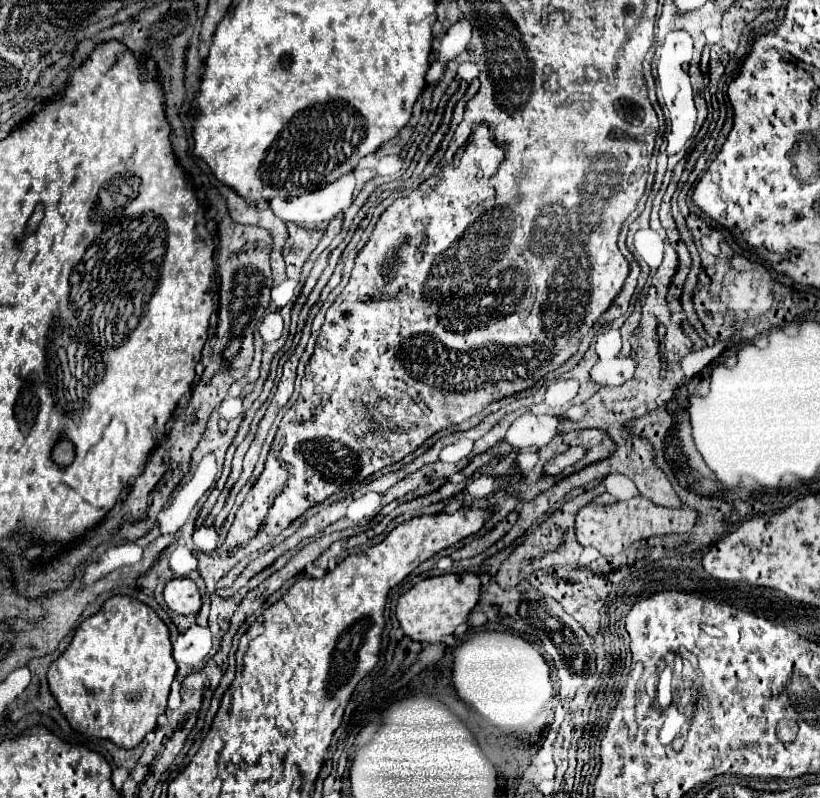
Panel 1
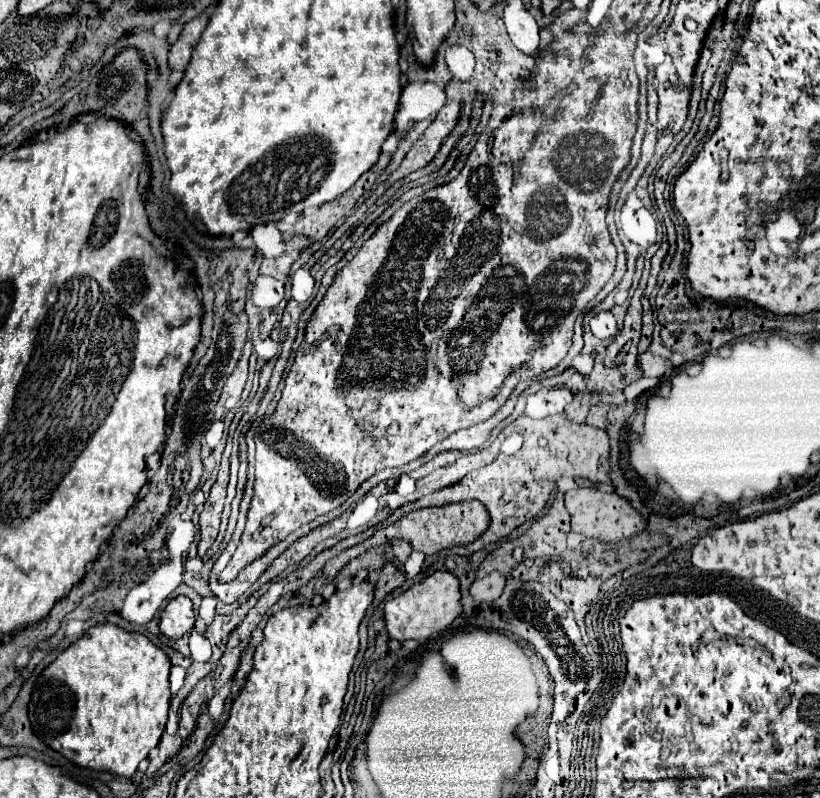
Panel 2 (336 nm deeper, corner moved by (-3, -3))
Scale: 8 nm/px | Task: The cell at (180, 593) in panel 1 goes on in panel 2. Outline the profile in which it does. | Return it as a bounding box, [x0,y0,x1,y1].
[160,596,194,638]

